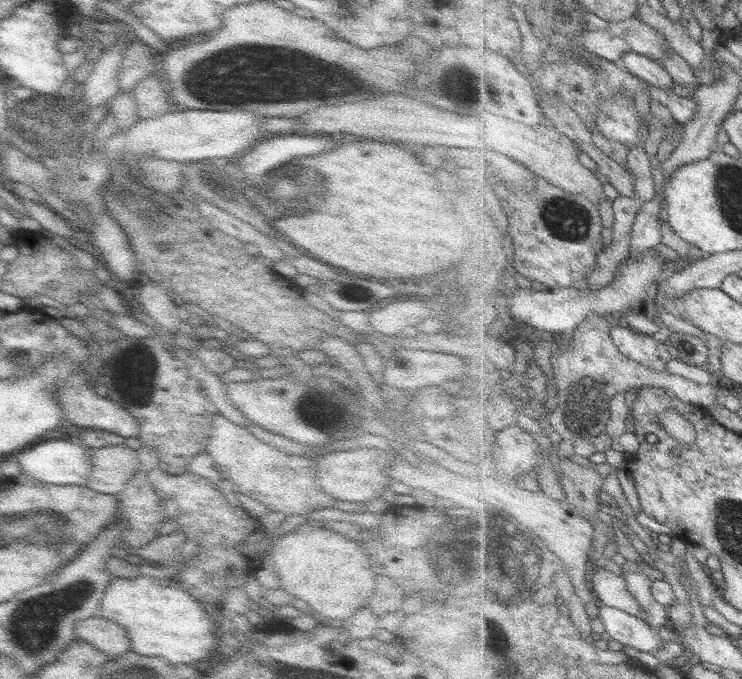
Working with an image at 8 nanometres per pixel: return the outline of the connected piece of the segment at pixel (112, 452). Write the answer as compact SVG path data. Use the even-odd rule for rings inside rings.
M126 443L95 449L93 469L84 485L96 492L116 495L126 486L126 483L137 470L141 470L139 450L128 447Z

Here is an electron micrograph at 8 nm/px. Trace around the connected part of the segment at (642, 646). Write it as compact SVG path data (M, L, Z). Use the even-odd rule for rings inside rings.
M599 602L598 605L600 608L598 617L601 618L606 632L614 640L642 652L654 654L666 644L660 636L660 630L653 628L644 618Z

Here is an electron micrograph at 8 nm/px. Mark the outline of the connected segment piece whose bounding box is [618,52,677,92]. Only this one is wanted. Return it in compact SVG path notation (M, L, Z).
M632 52L622 56L622 61L618 65L656 88L673 92L677 82L672 78L672 74L658 63L646 55Z

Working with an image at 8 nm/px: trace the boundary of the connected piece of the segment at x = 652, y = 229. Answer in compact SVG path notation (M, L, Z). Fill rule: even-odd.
M662 189L660 193L658 193L657 197L650 202L647 202L643 209L639 212L636 224L634 225L633 232L633 241L631 246L631 255L627 260L624 260L622 263L626 261L631 261L632 259L637 259L640 255L643 255L647 250L654 249L656 246L660 246L663 244L663 224L661 223L661 216L664 210L668 210L669 202L667 190Z

